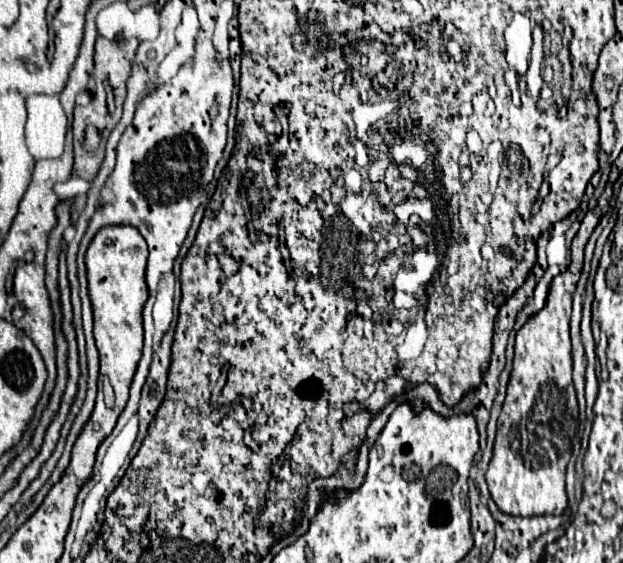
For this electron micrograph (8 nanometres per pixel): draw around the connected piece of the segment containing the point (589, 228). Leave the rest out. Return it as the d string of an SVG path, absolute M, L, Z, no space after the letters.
M589 210L580 224L580 228L571 244L571 253L584 253L591 234L599 223L599 214L596 210Z

